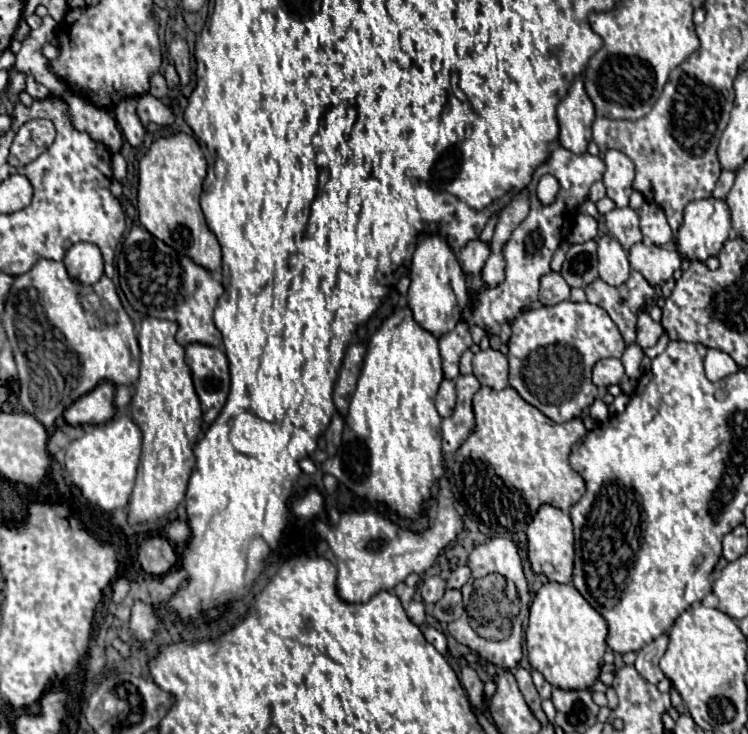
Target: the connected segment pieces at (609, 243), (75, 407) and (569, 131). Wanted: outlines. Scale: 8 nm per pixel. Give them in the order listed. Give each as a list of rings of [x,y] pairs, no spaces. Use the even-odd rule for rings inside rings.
[[[612,236],[598,238],[598,272],[600,278],[610,286],[620,286],[630,276],[628,254]]]
[[[98,384],[88,396],[80,396],[66,412],[64,418],[70,426],[80,426],[80,424],[104,424],[116,414],[114,406],[114,384]]]
[[[572,86],[568,90],[568,96],[558,106],[558,122],[560,144],[570,152],[586,152],[592,140],[594,104],[584,88]]]

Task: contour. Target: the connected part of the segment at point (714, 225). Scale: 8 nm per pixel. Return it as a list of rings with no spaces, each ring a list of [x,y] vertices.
[[[704,198],[704,200],[694,200],[686,206],[684,210],[684,222],[676,234],[680,254],[688,260],[706,260],[710,256],[716,256],[724,242],[730,238],[732,230],[732,220],[730,220],[730,208],[726,200],[720,198]]]

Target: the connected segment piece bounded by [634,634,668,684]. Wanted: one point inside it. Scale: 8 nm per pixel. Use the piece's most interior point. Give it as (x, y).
(647, 663)

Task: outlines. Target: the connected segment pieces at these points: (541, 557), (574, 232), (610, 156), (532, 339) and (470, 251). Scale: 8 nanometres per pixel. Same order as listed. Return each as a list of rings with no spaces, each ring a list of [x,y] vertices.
[[[544,504],[534,520],[526,528],[528,536],[528,558],[532,570],[536,574],[544,574],[548,580],[570,584],[572,582],[572,568],[574,568],[574,534],[572,534],[572,520],[560,508]]]
[[[580,214],[568,234],[568,244],[582,244],[594,240],[596,234],[598,234],[598,222],[588,214]]]
[[[608,150],[604,154],[604,162],[606,174],[603,175],[602,181],[606,184],[608,198],[614,200],[618,208],[626,208],[632,194],[634,162],[620,150]]]
[[[560,302],[556,306],[542,306],[528,310],[512,322],[512,338],[508,342],[509,385],[528,404],[536,406],[554,422],[568,422],[578,418],[582,410],[592,406],[598,396],[596,384],[592,384],[592,368],[602,358],[620,358],[626,344],[612,322],[612,318],[596,304],[590,302]]]
[[[480,240],[468,242],[468,246],[464,246],[458,252],[458,260],[460,260],[462,272],[466,276],[472,276],[472,272],[480,274],[480,270],[484,268],[484,262],[488,260],[488,256],[490,256],[490,246],[488,244],[484,244]]]

